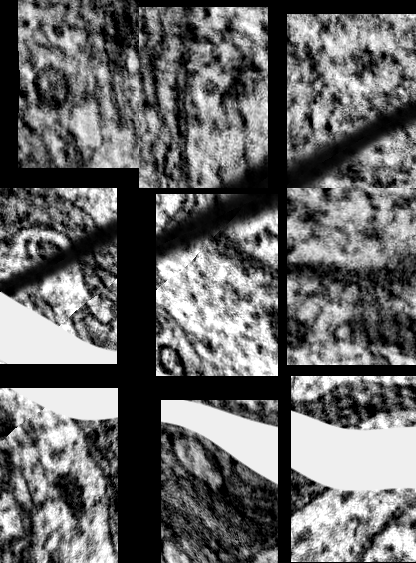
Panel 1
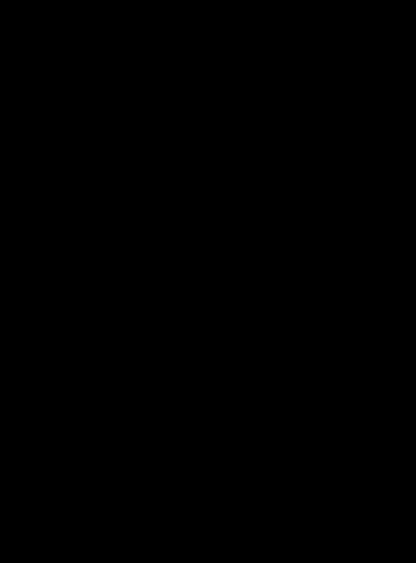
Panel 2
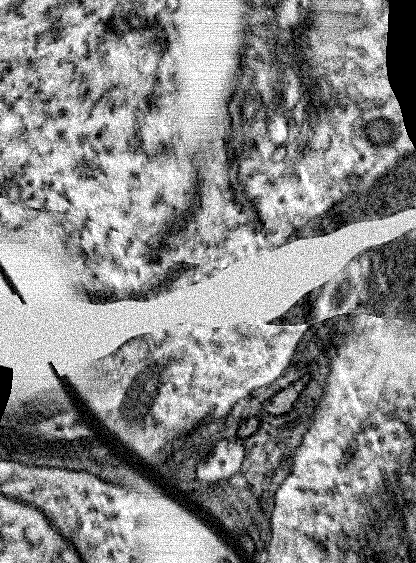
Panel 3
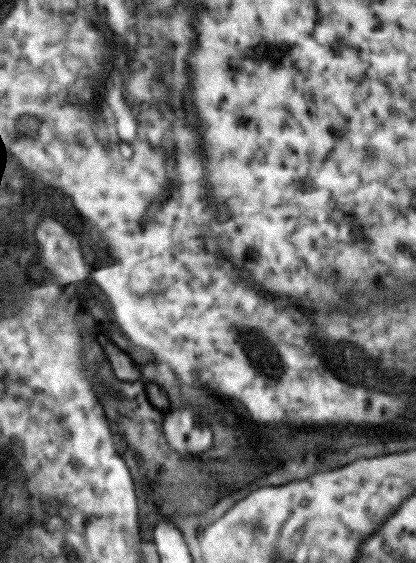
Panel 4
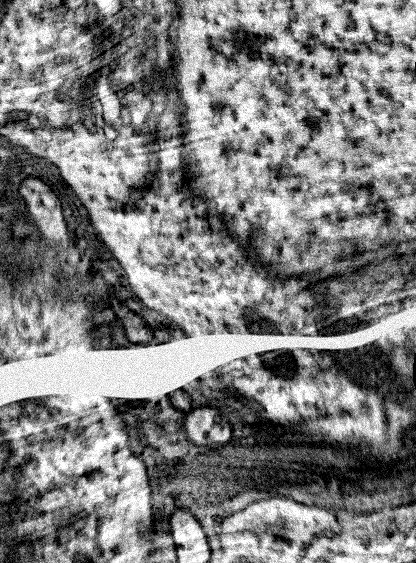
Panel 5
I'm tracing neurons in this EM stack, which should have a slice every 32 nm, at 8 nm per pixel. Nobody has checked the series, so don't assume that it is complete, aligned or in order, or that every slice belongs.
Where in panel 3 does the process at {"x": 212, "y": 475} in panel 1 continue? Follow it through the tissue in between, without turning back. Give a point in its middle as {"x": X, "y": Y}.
{"x": 222, "y": 463}

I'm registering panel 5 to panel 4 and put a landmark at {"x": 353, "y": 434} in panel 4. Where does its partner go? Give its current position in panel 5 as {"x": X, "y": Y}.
{"x": 377, "y": 471}

